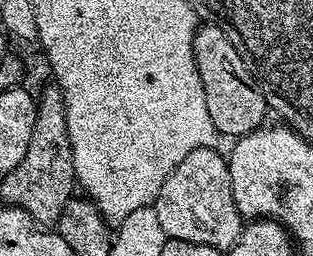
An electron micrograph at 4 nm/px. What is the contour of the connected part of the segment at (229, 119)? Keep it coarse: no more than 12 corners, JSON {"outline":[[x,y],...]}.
{"outline":[[201,25],[194,56],[221,136],[261,129],[268,102],[234,44]]}

